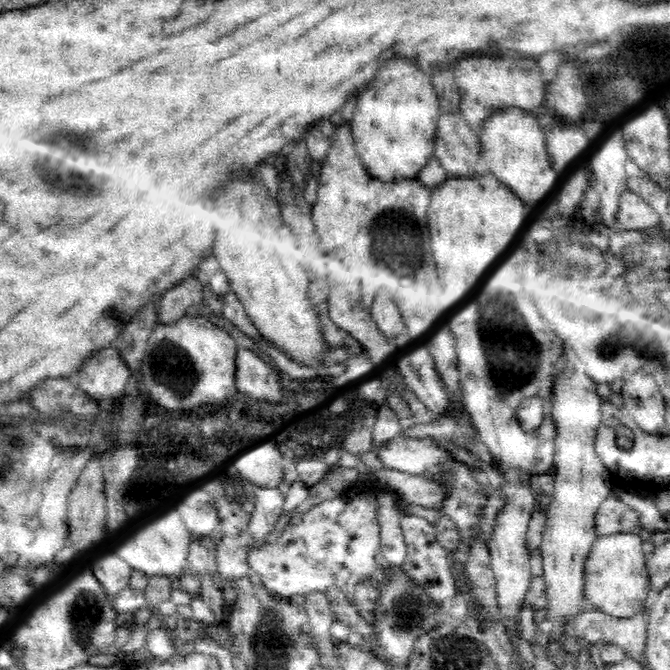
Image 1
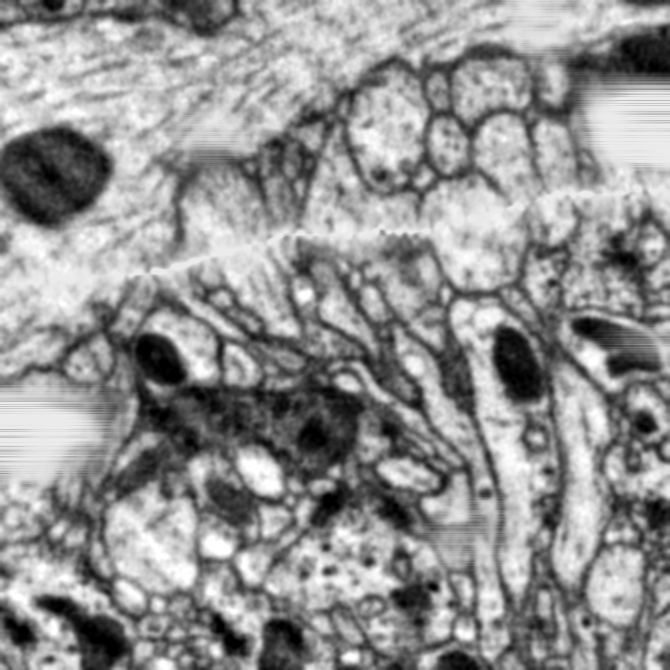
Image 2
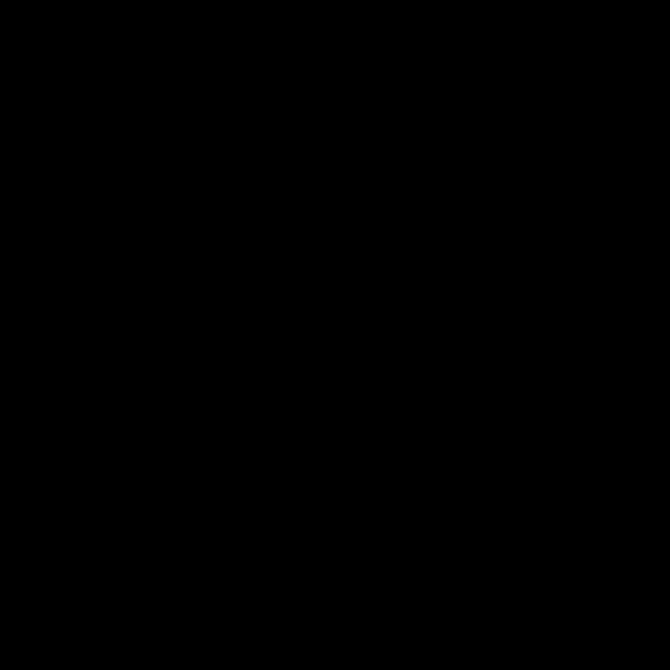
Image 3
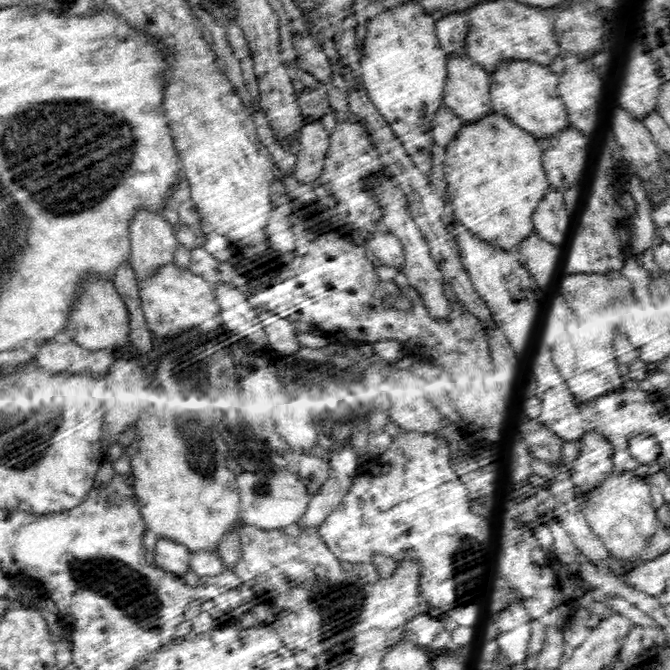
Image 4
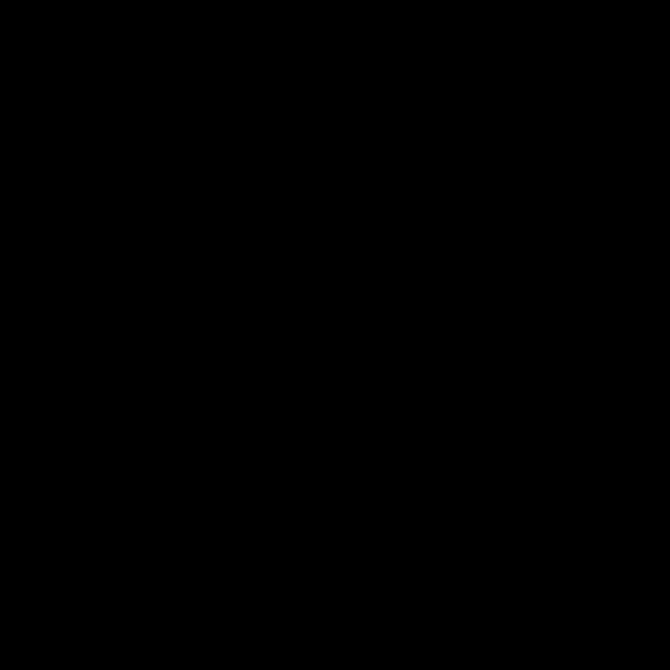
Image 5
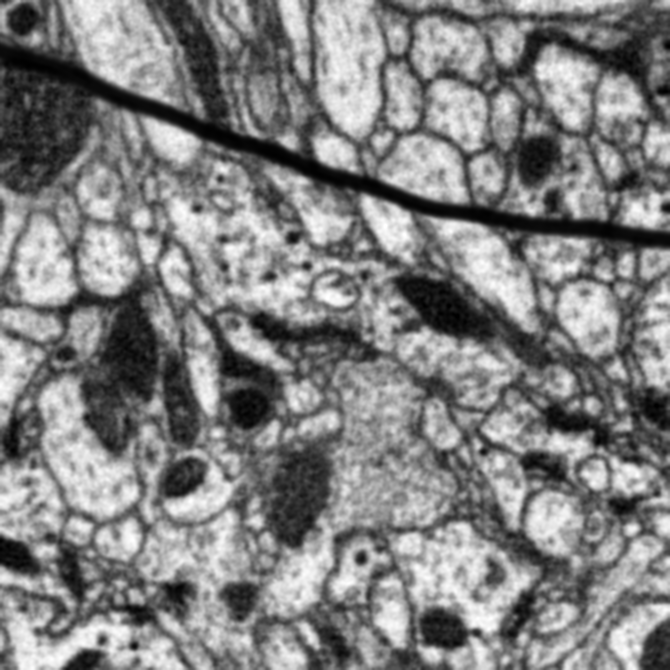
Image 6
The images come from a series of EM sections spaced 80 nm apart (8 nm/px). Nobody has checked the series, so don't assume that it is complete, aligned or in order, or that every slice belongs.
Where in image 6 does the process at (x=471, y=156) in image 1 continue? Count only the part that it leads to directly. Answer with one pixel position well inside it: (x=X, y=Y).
(x=403, y=109)

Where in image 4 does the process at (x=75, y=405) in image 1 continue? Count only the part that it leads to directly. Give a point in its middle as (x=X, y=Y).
(x=63, y=354)

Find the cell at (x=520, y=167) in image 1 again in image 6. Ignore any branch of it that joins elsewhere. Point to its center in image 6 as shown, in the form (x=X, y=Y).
(x=456, y=109)

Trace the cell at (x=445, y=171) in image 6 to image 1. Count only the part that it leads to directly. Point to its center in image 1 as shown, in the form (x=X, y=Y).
(x=478, y=237)

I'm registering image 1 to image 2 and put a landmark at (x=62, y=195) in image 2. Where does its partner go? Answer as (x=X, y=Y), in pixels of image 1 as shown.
(x=85, y=187)

